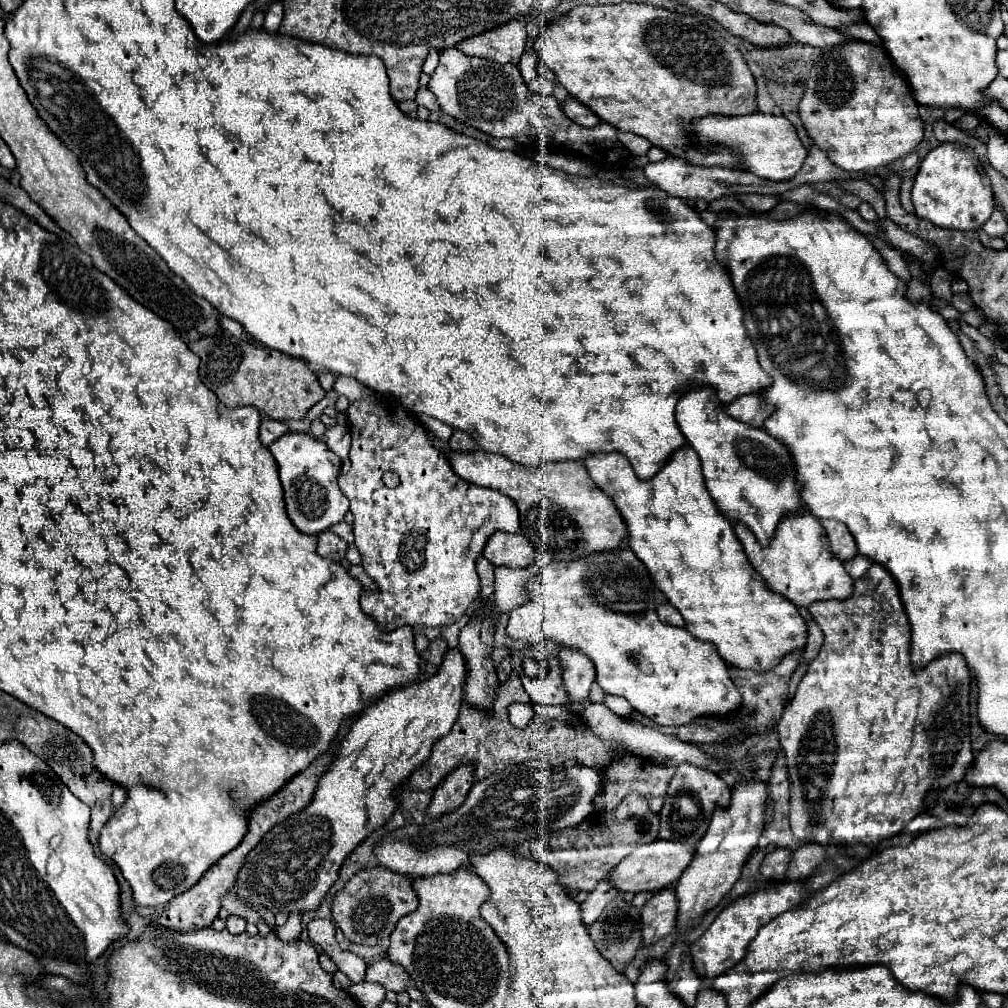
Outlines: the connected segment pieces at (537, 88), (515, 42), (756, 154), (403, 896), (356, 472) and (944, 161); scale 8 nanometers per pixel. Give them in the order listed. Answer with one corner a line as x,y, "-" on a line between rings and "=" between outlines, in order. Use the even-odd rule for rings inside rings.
536,76
536,78
534,78
534,80
530,80
526,86
528,86
532,92
540,94
540,96
552,96
552,90
554,90
556,82
548,82
548,80
544,80
544,78
=
512,20
500,28
478,34
458,44
458,48
470,56
494,60
498,64
518,64
526,46
524,22
=
746,114
746,116
706,116
692,122
698,136
698,146
730,146
742,156
742,166
752,174
768,180
790,180
806,160
806,148
798,140
796,128
784,116
774,114
=
376,866
372,870
360,870
352,876
352,880
334,896
332,902
332,920
344,932
344,936
354,944
376,946
384,944
396,928
396,922
410,914
418,906
418,896
412,888
414,878
406,878
404,874
394,874
384,866
=
362,398
362,400
356,400
352,402
348,408
346,408
346,414
348,414
348,422
350,422
350,436
352,436
352,446
350,446
350,470
346,472
346,476
338,476
338,486
342,490
342,494
350,500
350,512
354,514
354,524
352,524
352,530
354,530
354,538
356,538
356,548
360,550
362,554
362,568
368,572
368,576
372,580
376,580
378,584
378,592
370,592
370,590
364,590
362,592
362,610
366,612
366,616
372,616
374,622
378,622
378,628
380,630
396,630
400,626
448,626
448,624
454,624
466,610
468,606
478,598
478,590
480,590
480,580
478,580
478,574
476,574
476,560
482,556
482,550
488,542
488,538
494,534
494,532
508,532
508,534
516,534
520,532
520,520
518,520
518,508
516,504
502,492
498,490
490,490
490,488
482,488
482,486
474,486
474,484
468,484
466,480
462,480
460,476
454,474
448,458
432,444
432,434
416,420
416,416
412,412
408,412
406,408
398,406
398,402
394,402
392,398
-
384,472
396,472
400,476
400,484
390,490
384,486
382,482
382,474
=
958,142
940,144
920,162
912,188
912,204
916,216
948,230
978,230
994,212
992,186
986,184
974,150

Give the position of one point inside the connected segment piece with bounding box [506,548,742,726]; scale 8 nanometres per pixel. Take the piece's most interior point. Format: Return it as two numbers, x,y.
603,605

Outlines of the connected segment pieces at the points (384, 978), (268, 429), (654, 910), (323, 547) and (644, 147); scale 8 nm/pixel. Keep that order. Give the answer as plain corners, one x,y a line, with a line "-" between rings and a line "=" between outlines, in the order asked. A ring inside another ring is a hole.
380,960
380,962
374,962
368,966
366,980
384,986
390,992
400,994
406,990
406,986
410,982
410,974
406,972
406,968
390,962
390,960
=
270,418
262,420
262,424
260,424
260,442
264,446
270,446
274,440
278,440
284,434
288,434
288,426
284,422
270,420
=
664,888
656,892
642,908
642,938
650,946
670,934
676,926
676,892
674,888
=
324,530
318,534
318,554
322,558
340,562
346,556
346,550
348,550
348,544
342,538
338,538
332,530
=
624,132
618,134
618,140
620,140
634,156
646,156
646,152
648,152
650,146
652,146
646,138
634,136
634,134
624,134

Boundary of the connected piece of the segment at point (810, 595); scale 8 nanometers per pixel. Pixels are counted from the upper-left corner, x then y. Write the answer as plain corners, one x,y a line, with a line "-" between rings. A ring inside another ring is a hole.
804,514
804,516
788,516
780,522
776,536
772,538
768,548
762,548
754,534
738,524
734,526
734,532
738,540
744,546
744,552
748,556
748,562
752,568
762,574
766,586
790,600
794,606
810,608
810,604
818,600
846,600
852,594
852,584
854,580
848,576
844,570
842,560
838,560
828,544
826,532
818,518

